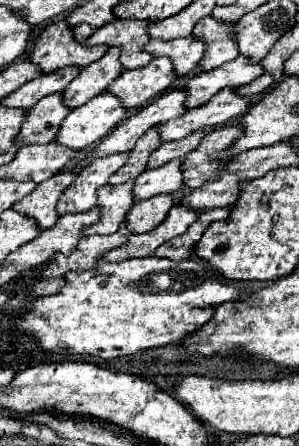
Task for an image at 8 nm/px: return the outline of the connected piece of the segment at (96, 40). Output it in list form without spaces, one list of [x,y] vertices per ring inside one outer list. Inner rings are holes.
[[[112,21],[106,23],[104,27],[96,29],[84,45],[108,45],[108,47],[120,47],[120,63],[122,69],[138,69],[150,63],[154,57],[146,55],[142,47],[150,41],[146,37],[146,27],[148,23],[138,23],[138,21]]]

